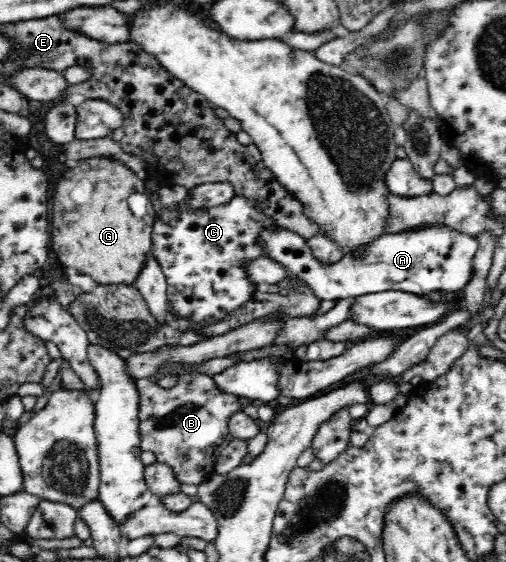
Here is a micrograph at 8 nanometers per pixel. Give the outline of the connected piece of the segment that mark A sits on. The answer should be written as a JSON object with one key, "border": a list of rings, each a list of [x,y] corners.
{"border":[[[446,226],[382,235],[374,239],[362,255],[342,256],[334,265],[323,265],[316,260],[307,240],[285,228],[262,231],[259,242],[266,248],[266,256],[282,264],[290,275],[304,281],[320,301],[353,299],[380,291],[406,291],[428,296],[439,290],[444,296],[458,297],[472,279],[473,259],[478,251],[478,239]]]}

